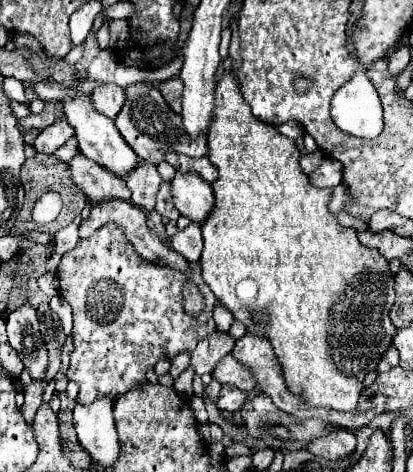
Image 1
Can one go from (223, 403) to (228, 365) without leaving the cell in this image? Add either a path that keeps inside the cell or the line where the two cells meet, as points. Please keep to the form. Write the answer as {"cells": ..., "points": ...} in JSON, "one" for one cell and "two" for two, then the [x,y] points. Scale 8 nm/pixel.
{"cells":"two","points":[[222,385],[232,384],[232,387],[240,388],[241,390],[244,390],[248,393]]}

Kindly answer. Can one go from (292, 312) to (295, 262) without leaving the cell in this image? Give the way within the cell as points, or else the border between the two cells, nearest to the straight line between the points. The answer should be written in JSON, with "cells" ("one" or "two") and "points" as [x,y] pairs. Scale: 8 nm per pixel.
{"cells":"one","points":[[289,282]]}

